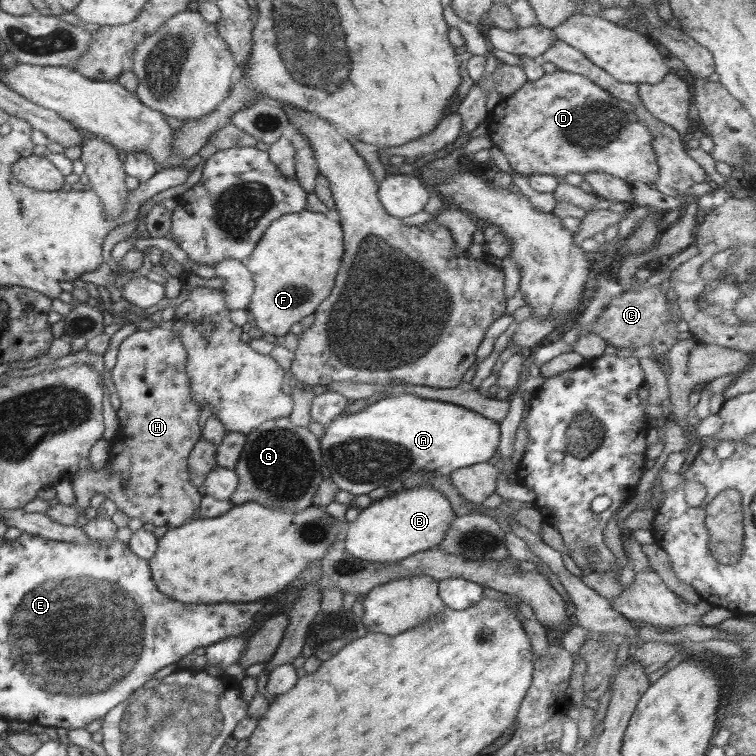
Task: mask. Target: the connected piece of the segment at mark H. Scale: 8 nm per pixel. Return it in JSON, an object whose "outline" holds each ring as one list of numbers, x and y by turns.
{"outline":[[141,326,141,328,135,331,132,336,128,336,128,338,120,344,117,362,114,369,112,369,112,380,116,386,121,402,121,406,117,410,119,429,111,440,109,440,110,454,106,462,106,466,109,466,112,472,109,473,103,468,100,472,88,470,88,472,84,473,71,472,68,475,68,479,70,480,70,484,72,485,77,500,77,506,80,509,87,508,88,502,92,496,96,494,105,494,106,498,113,500,119,510,124,512,124,514,127,514,130,519,138,518,138,520,142,520,143,523,149,522,150,524,154,524,154,526,167,526,170,529,184,525,186,522,190,521,192,515,197,512,203,496,200,495,198,487,194,486,189,480,188,457,196,442,201,438,201,430,199,426,201,409,198,408,198,404,192,400,192,388,188,386,188,381,190,380,188,380,188,374,186,374,186,360,188,360,188,354,186,354,185,348,181,346,179,337,176,333,171,331,170,328,166,327,157,327,147,330]]}

